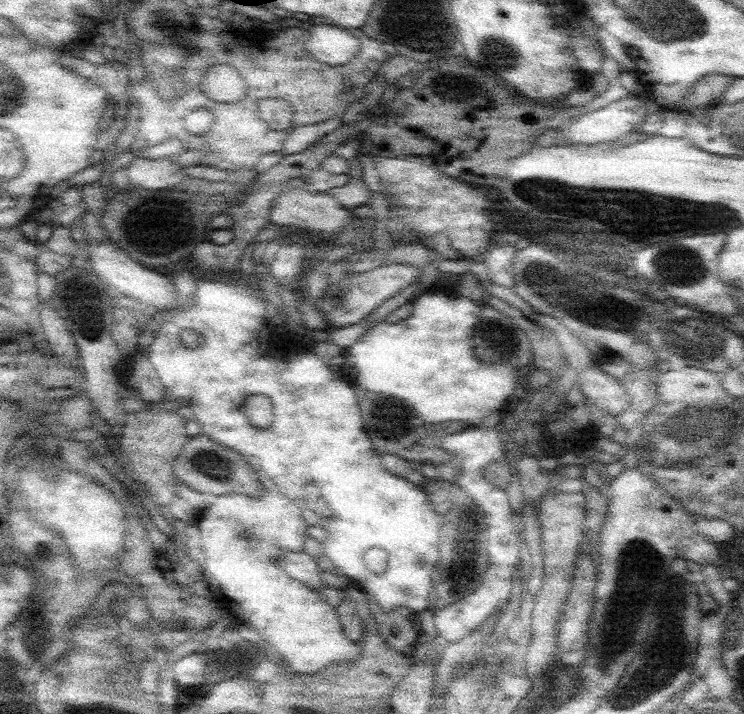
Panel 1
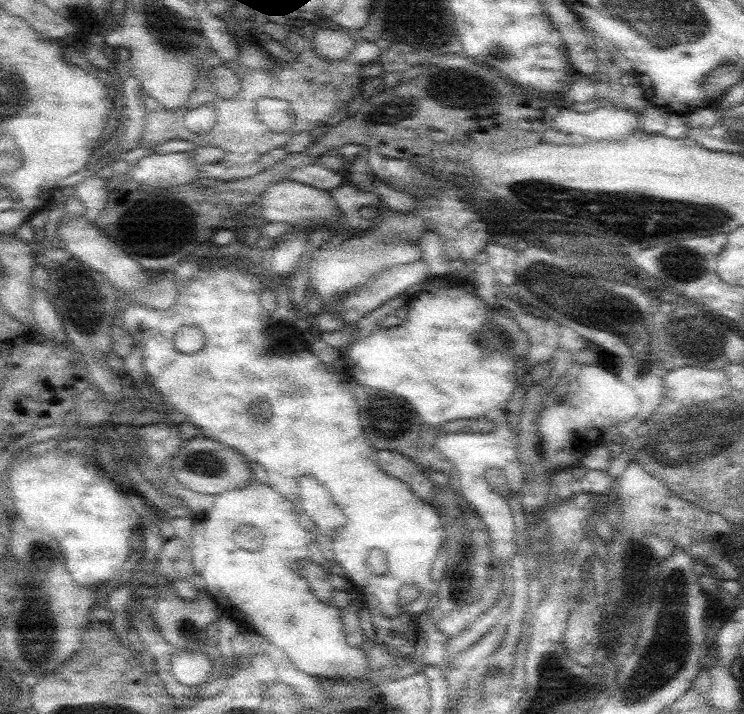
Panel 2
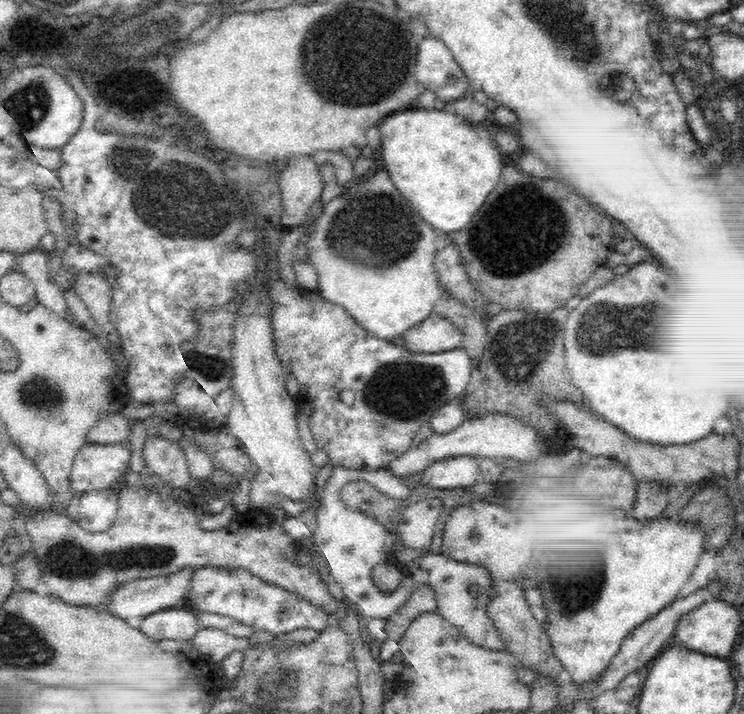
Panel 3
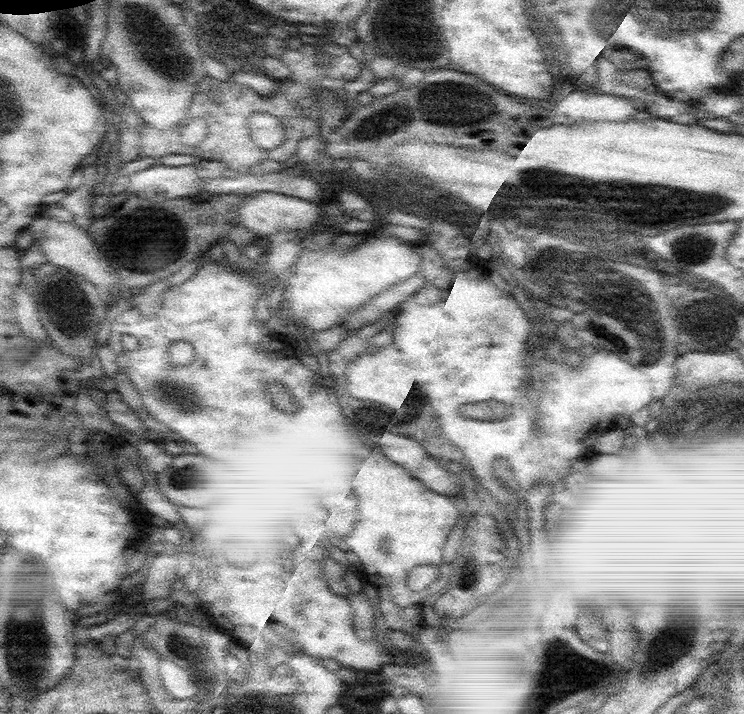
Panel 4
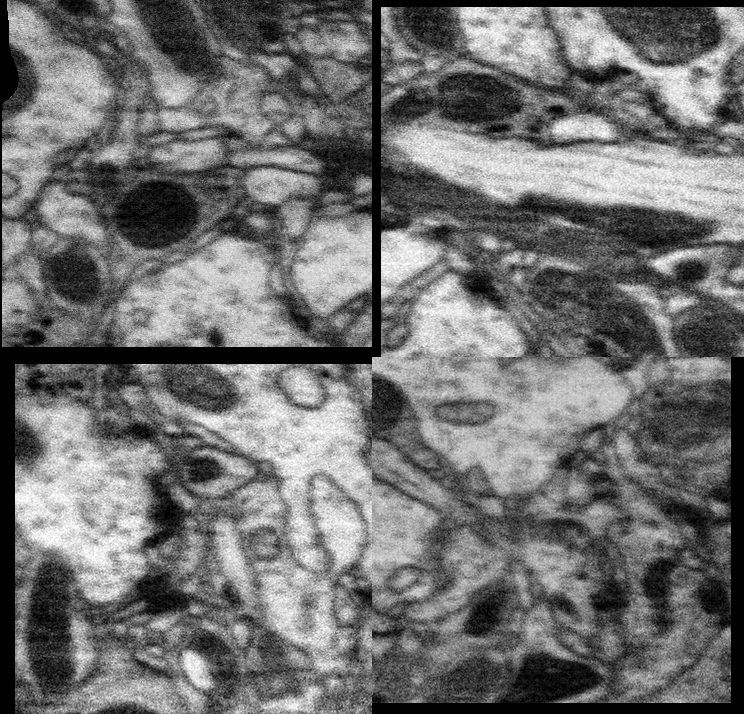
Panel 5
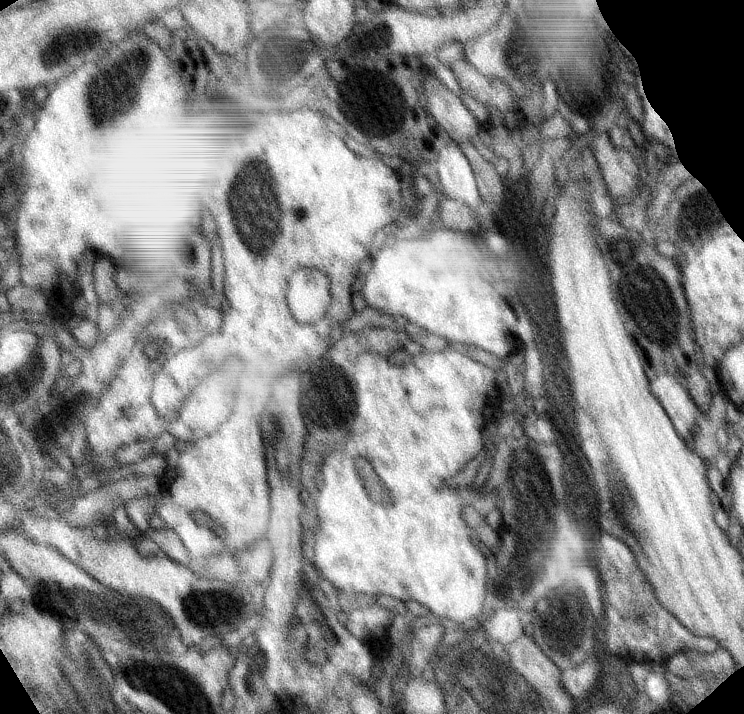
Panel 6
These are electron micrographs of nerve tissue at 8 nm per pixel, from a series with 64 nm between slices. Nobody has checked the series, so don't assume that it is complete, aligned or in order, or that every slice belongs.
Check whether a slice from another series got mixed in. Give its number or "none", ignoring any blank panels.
3

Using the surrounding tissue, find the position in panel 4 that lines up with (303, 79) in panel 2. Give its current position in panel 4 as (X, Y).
(294, 94)

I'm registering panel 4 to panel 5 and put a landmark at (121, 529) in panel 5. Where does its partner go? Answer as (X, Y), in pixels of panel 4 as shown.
(98, 538)

